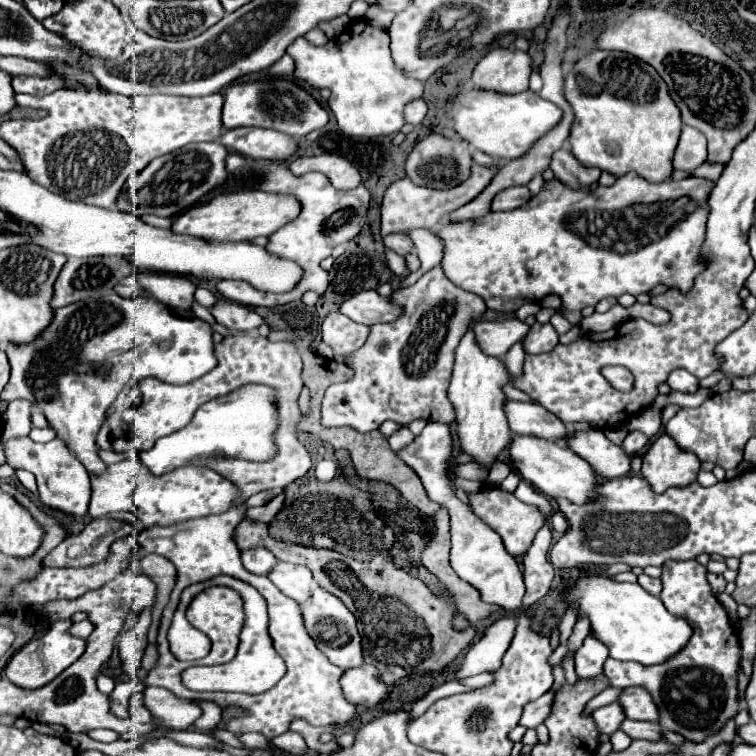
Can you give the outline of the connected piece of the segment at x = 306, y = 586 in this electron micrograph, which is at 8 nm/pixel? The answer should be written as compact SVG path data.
M279 562L275 566L275 572L271 572L269 580L289 598L293 598L297 604L305 604L311 598L311 592L315 588L311 570L297 566L297 564L283 564Z

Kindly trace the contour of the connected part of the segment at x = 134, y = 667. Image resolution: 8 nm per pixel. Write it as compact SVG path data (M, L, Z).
M143 612L135 624L131 624L131 630L123 630L119 634L117 646L121 656L121 666L127 674L137 674L141 670L141 660L147 648L147 630L151 626L151 612Z

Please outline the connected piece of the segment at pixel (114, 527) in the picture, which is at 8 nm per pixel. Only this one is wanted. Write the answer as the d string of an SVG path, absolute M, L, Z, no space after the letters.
M97 518L91 524L87 524L79 534L65 538L55 550L51 550L45 556L45 564L79 568L93 562L103 562L109 554L109 546L115 540L135 532L137 528L127 522Z

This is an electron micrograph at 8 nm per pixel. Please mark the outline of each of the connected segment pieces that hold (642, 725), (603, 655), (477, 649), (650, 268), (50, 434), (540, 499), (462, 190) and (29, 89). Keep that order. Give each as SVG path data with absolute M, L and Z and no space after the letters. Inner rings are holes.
M625 720L621 724L621 730L629 734L629 738L641 738L641 740L651 740L657 742L663 738L663 726L659 722L635 722L635 720Z
M593 632L583 640L583 646L575 654L575 670L579 678L595 678L603 672L603 664L609 658L609 650L599 642Z
M509 614L503 616L503 620L495 620L485 630L485 636L467 650L463 662L459 664L457 680L465 676L475 676L479 672L493 672L495 668L499 668L501 658L513 640L515 626L517 622Z
M631 172L617 178L613 186L599 186L593 192L595 196L587 196L591 204L583 204L581 198L585 198L585 194L591 190L573 190L559 180L551 180L545 182L543 190L527 204L523 204L523 208L489 212L483 216L483 220L469 220L459 224L445 222L437 232L445 244L441 266L451 282L459 284L467 292L481 296L489 310L503 314L515 312L517 302L541 300L547 294L557 294L562 300L558 312L573 324L581 320L581 310L585 306L595 306L599 300L609 296L617 298L625 292L639 296L657 284L687 292L693 286L695 276L705 270L705 262L701 260L701 246L705 242L705 224L709 216L707 200L713 186L713 180L697 176L651 184ZM639 204L643 204L643 216L635 212Z
M31 428L29 438L35 442L49 442L55 438L53 428Z
M521 480L517 490L515 490L515 496L523 502L529 502L529 504L535 504L537 508L541 508L545 512L545 516L551 516L551 504L549 504L549 498L543 496L539 490L535 490L535 486L531 486L529 482Z
M475 166L471 172L471 178L459 184L459 188L451 188L451 190L421 188L421 186L415 186L411 178L401 178L393 182L387 188L383 196L383 204L381 204L381 236L395 234L395 232L407 232L411 228L433 228L437 222L441 222L441 218L449 216L453 210L461 208L463 204L471 202L479 192L483 192L483 188L491 182L493 176L495 176L493 168Z
M15 76L13 78L13 90L23 94L47 94L55 88L67 88L67 84L59 84L59 80L39 80L39 78L27 78L27 76Z

